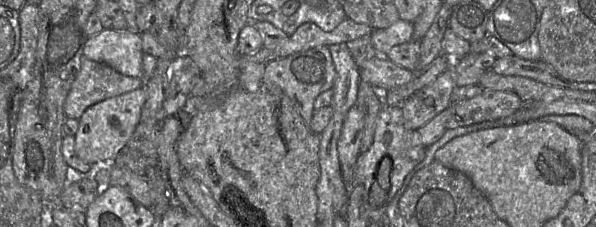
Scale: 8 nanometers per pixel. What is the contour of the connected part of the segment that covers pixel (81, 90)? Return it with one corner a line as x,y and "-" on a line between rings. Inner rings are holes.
83,56
80,71
64,103
66,118
79,120
92,105
144,86
146,79
121,74
111,66

